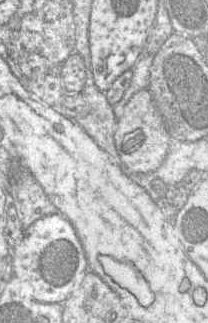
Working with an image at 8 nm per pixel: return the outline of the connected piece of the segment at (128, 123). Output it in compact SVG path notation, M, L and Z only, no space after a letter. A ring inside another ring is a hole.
M148 88L135 93L124 108L123 115L117 119L114 132L115 147L121 162L132 172L147 174L157 170L163 163L170 146L171 136L160 115Z

